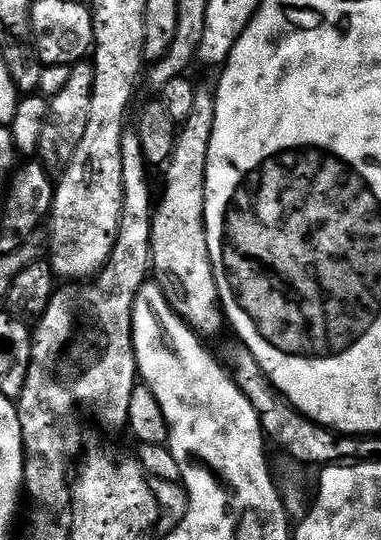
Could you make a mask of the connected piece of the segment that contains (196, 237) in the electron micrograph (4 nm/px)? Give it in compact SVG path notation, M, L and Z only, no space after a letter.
M199 82L192 114L180 124L175 147L165 164L166 184L152 211L150 265L153 282L164 293L168 305L200 337L218 335L224 328L224 312L208 253L206 236L206 170L212 129L216 125L215 88Z

